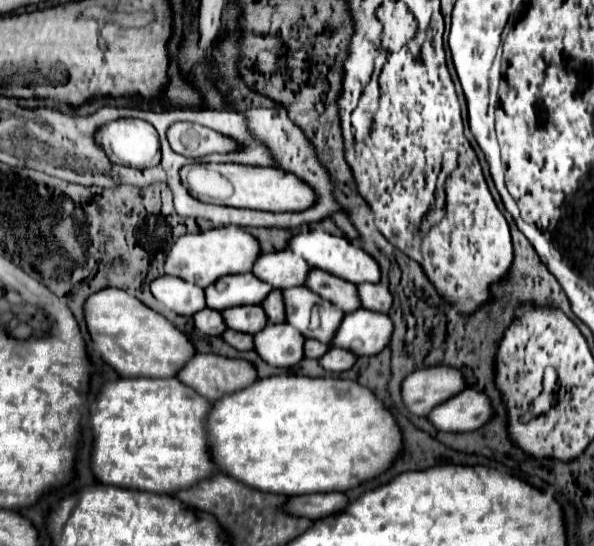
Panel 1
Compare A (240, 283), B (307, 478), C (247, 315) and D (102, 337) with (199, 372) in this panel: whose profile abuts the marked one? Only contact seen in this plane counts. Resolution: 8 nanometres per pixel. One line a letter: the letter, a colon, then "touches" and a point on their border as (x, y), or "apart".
A: apart
B: touches (236, 390)
C: apart
D: touches (184, 363)

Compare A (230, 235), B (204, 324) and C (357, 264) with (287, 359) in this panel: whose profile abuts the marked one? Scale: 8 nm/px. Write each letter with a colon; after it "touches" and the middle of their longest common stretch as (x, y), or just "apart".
A: apart
B: apart
C: apart

